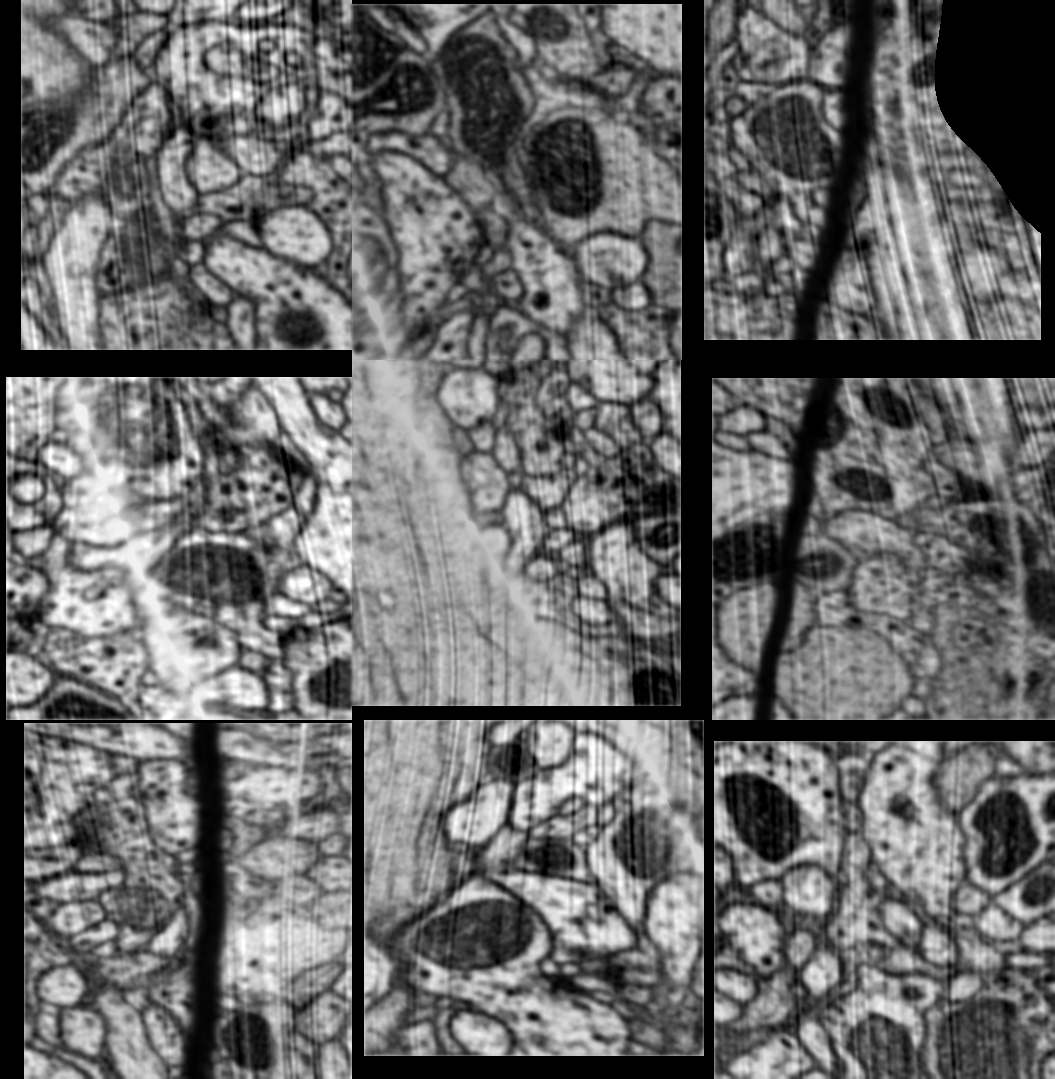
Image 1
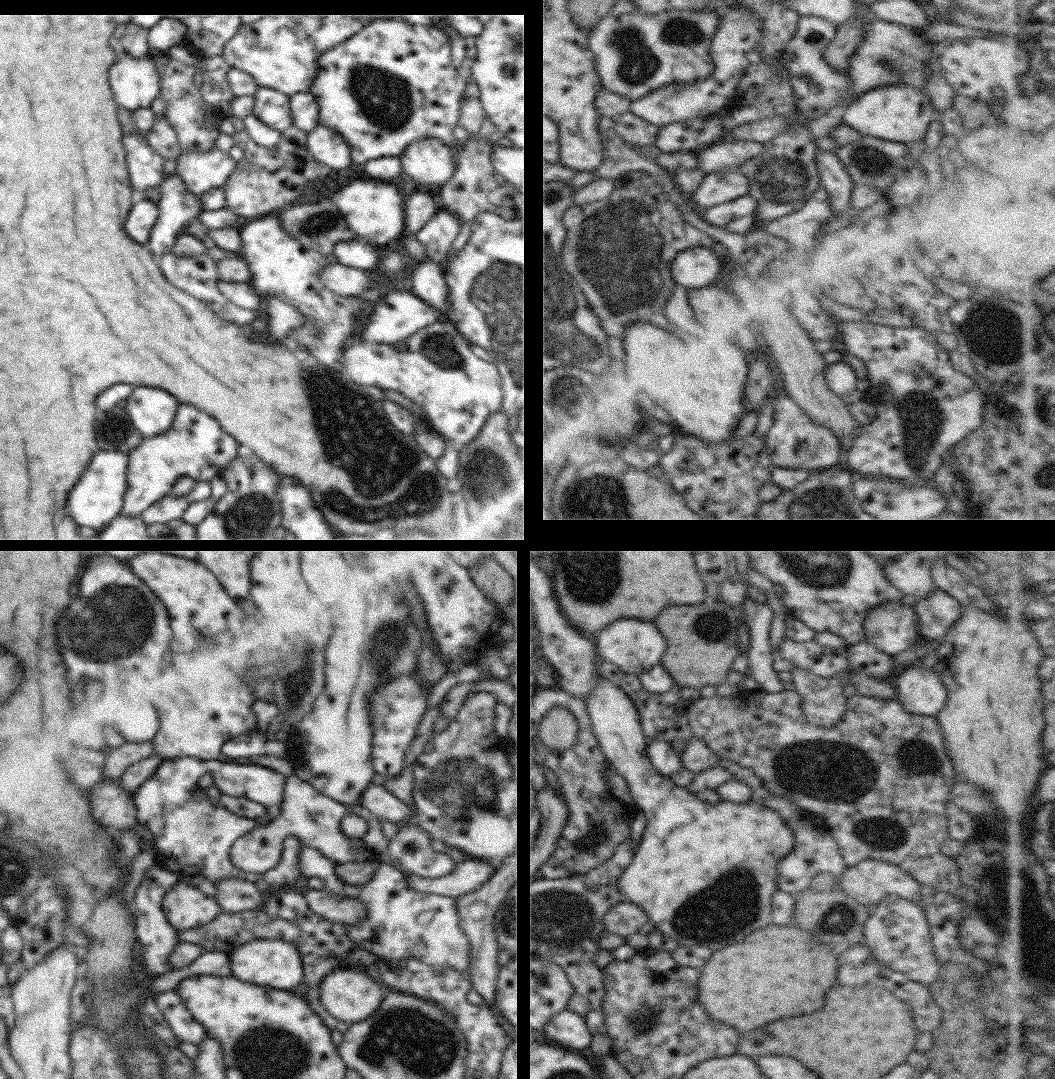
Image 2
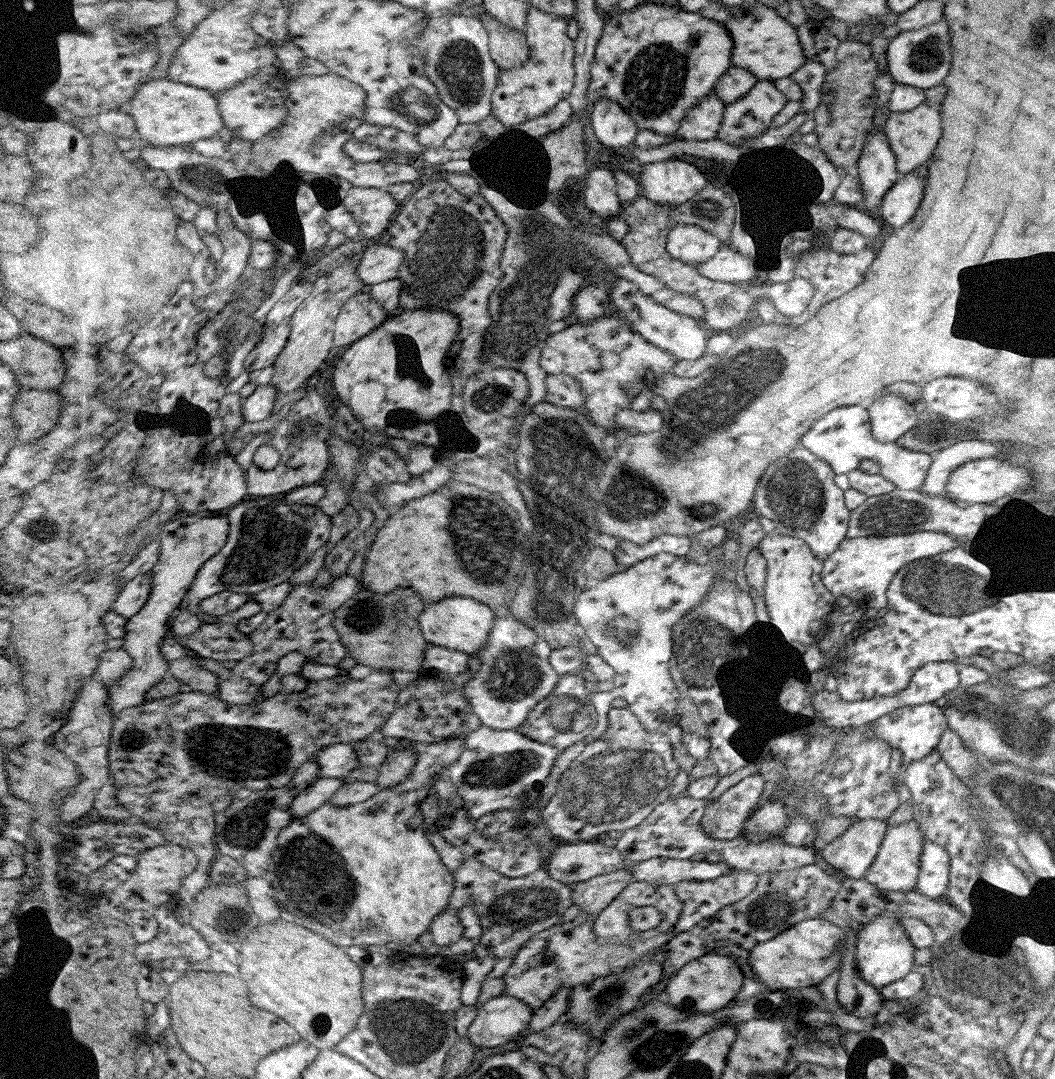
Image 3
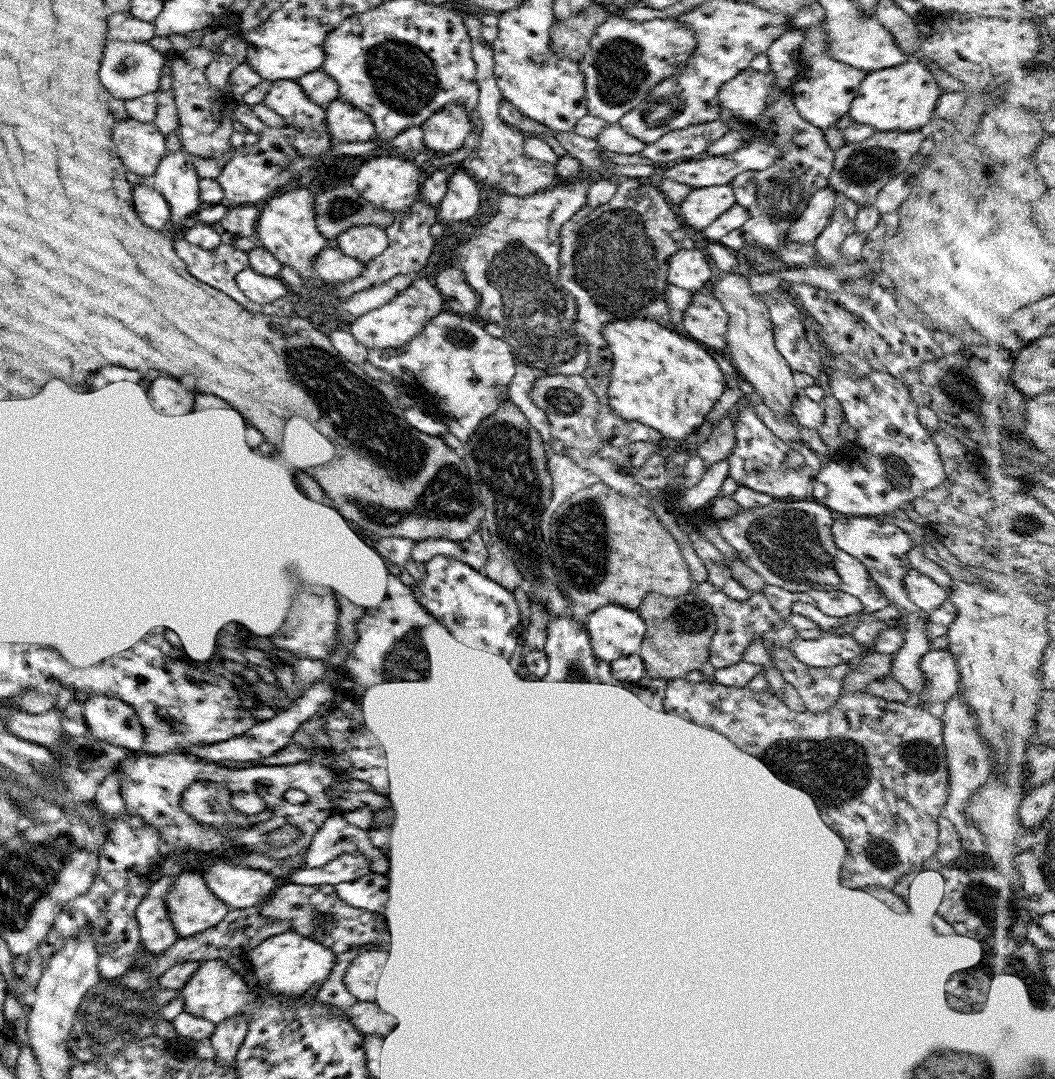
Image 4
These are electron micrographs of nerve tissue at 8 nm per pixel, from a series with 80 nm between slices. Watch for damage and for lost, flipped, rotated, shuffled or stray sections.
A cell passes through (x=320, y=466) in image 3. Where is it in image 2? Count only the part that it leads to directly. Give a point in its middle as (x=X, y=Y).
(x=793, y=442)

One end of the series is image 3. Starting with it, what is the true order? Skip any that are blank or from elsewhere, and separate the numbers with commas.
3, 4, 1, 2

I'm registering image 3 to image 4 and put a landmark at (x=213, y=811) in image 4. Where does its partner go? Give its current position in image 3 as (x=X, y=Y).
(x=867, y=771)

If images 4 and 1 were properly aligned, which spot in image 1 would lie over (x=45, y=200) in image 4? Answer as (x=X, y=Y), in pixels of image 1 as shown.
(x=417, y=565)

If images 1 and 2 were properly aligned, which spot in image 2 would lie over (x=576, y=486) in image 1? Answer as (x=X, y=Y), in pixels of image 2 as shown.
(x=232, y=170)

